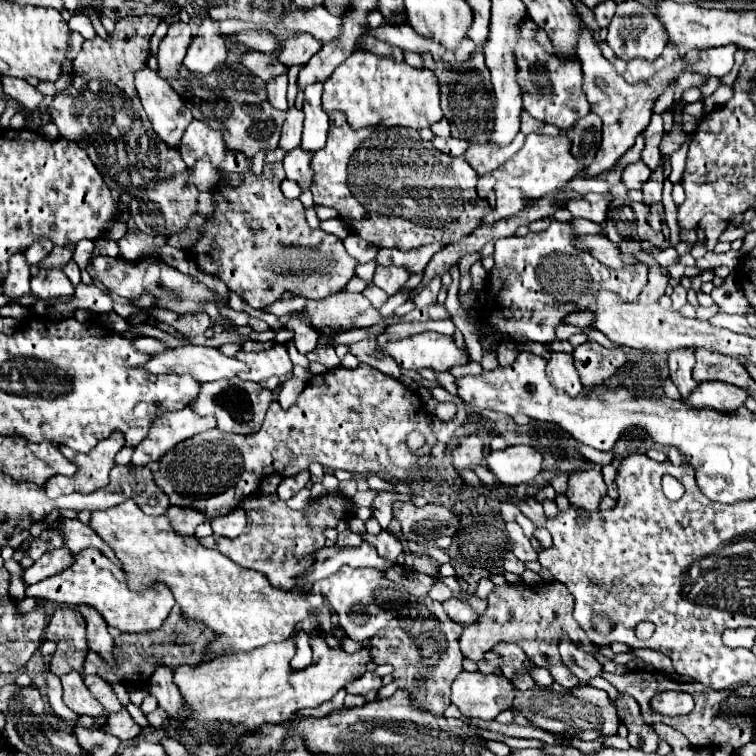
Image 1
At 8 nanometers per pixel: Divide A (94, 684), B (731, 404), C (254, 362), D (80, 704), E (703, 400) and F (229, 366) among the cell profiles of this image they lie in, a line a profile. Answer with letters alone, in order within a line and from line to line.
A
B E
C
D
F

